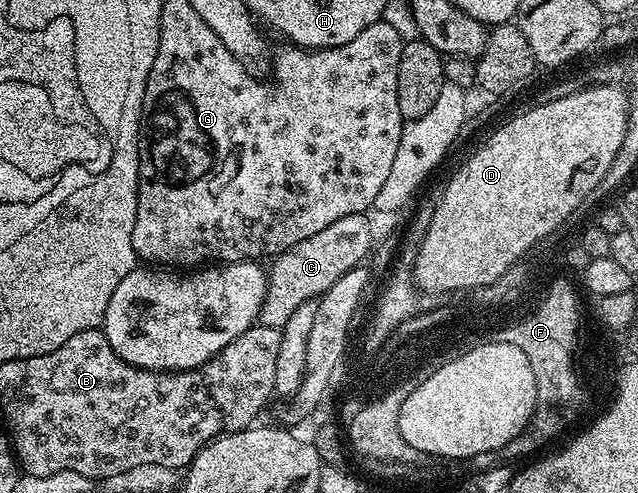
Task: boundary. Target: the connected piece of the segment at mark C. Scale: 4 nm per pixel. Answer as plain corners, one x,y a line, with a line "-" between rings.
356,212
347,214
347,218
339,218
339,222
331,222
319,234
311,234
311,238
303,238
295,247
280,253
272,261
273,269
267,272
269,285
265,291
265,301
261,307
260,323
269,328
284,329
285,323
303,306
303,302
317,300
343,274
347,274
357,265
364,265
373,250
371,222
368,215

